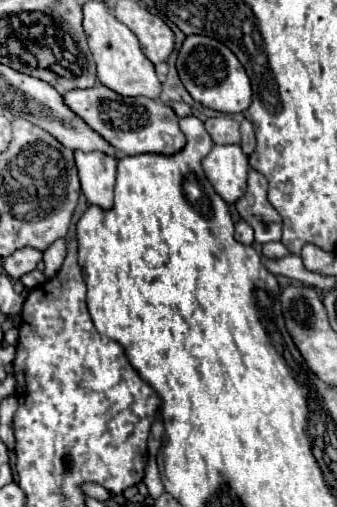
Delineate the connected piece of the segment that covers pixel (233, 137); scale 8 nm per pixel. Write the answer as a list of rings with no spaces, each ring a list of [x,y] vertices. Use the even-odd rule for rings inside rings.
[[[232,116],[208,118],[204,126],[214,144],[240,144],[240,124]]]

